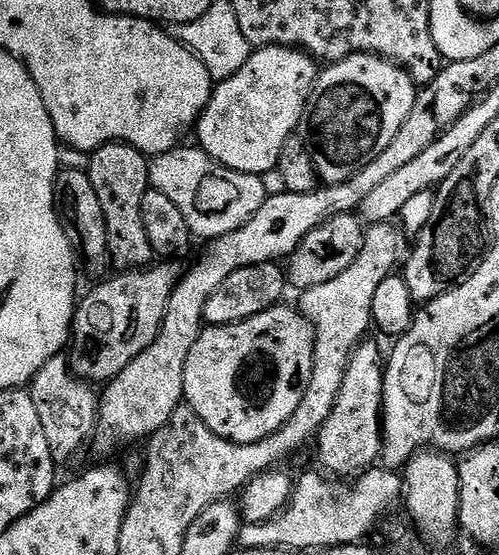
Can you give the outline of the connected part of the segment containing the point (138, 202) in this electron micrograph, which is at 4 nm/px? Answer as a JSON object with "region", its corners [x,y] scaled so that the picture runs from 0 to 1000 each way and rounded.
{"region":[[[210,258],[200,268],[178,274],[180,299],[176,314],[184,326],[184,341],[192,341],[192,357],[200,360],[200,377],[208,377],[208,405],[212,407],[212,450],[218,465],[228,467],[230,483],[283,485],[303,479],[313,461],[305,441],[297,441],[297,420],[289,420],[289,348],[303,342],[301,286],[273,270],[261,258]]]}

